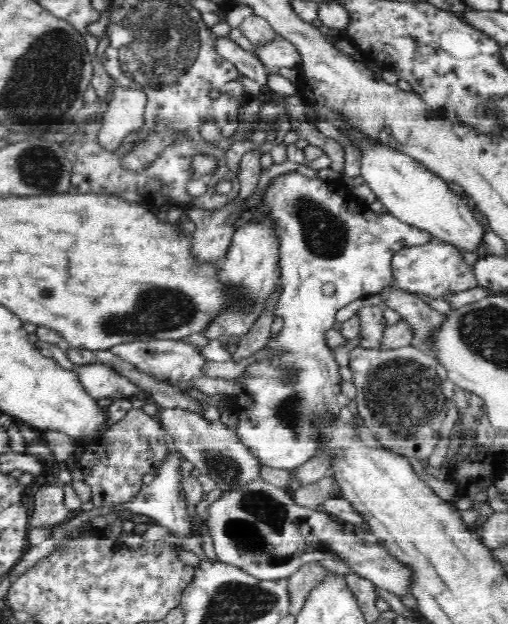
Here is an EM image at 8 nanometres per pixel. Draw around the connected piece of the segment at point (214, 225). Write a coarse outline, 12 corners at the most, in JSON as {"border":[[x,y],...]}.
{"border":[[239,203],[188,210],[196,229],[190,253],[219,267],[236,230],[225,219]]}

